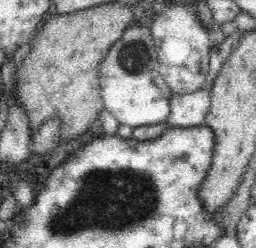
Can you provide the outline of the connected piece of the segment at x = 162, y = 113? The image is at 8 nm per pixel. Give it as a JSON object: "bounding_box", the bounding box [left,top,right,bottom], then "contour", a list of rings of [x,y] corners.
{"bounding_box":[99,24,173,127],"contour":[[[148,24],[131,25],[116,41],[99,70],[99,87],[104,107],[119,125],[144,127],[169,122],[173,93],[160,74],[155,42]]]}

